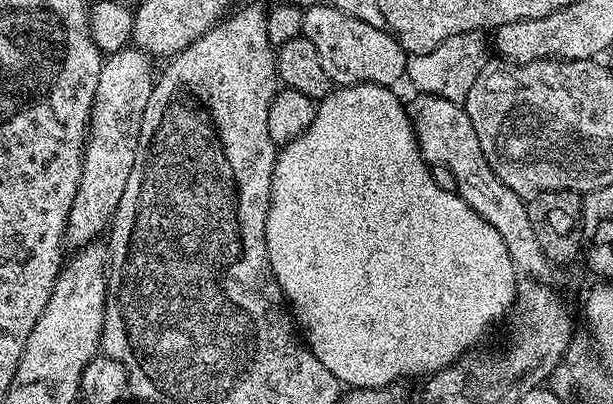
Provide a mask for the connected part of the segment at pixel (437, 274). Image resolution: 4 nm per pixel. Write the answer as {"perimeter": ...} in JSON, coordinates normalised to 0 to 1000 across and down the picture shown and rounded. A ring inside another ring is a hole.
{"perimeter":[[[564,208],[560,213],[543,215],[542,225],[520,250],[515,290],[512,302],[506,302],[506,312],[499,312],[496,329],[486,342],[462,359],[452,374],[450,399],[444,413],[444,458],[440,460],[440,520],[434,540],[434,619],[440,629],[440,658],[450,681],[450,696],[460,720],[463,738],[470,748],[470,760],[486,804],[488,819],[493,824],[493,839],[498,851],[507,861],[509,871],[519,886],[519,896],[525,896],[525,906],[532,906],[532,916],[538,916],[538,926],[545,926],[545,936],[551,936],[556,953],[576,960],[630,960],[644,953],[644,941],[659,941],[664,931],[687,931],[697,936],[705,923],[715,923],[723,911],[734,908],[752,886],[765,879],[763,869],[788,837],[796,822],[801,802],[809,802],[816,790],[830,780],[832,765],[842,745],[842,720],[845,705],[845,676],[842,661],[835,656],[832,629],[825,619],[825,599],[819,599],[819,589],[812,589],[812,569],[806,569],[806,559],[799,559],[799,550],[788,545],[780,527],[767,520],[767,510],[760,510],[760,500],[752,485],[734,470],[721,470],[721,460],[715,460],[715,450],[708,450],[708,431],[705,418],[692,399],[692,386],[685,379],[685,369],[679,351],[679,327],[672,317],[672,297],[666,287],[666,270],[661,250],[653,250],[644,238],[638,215],[625,208]]]}

